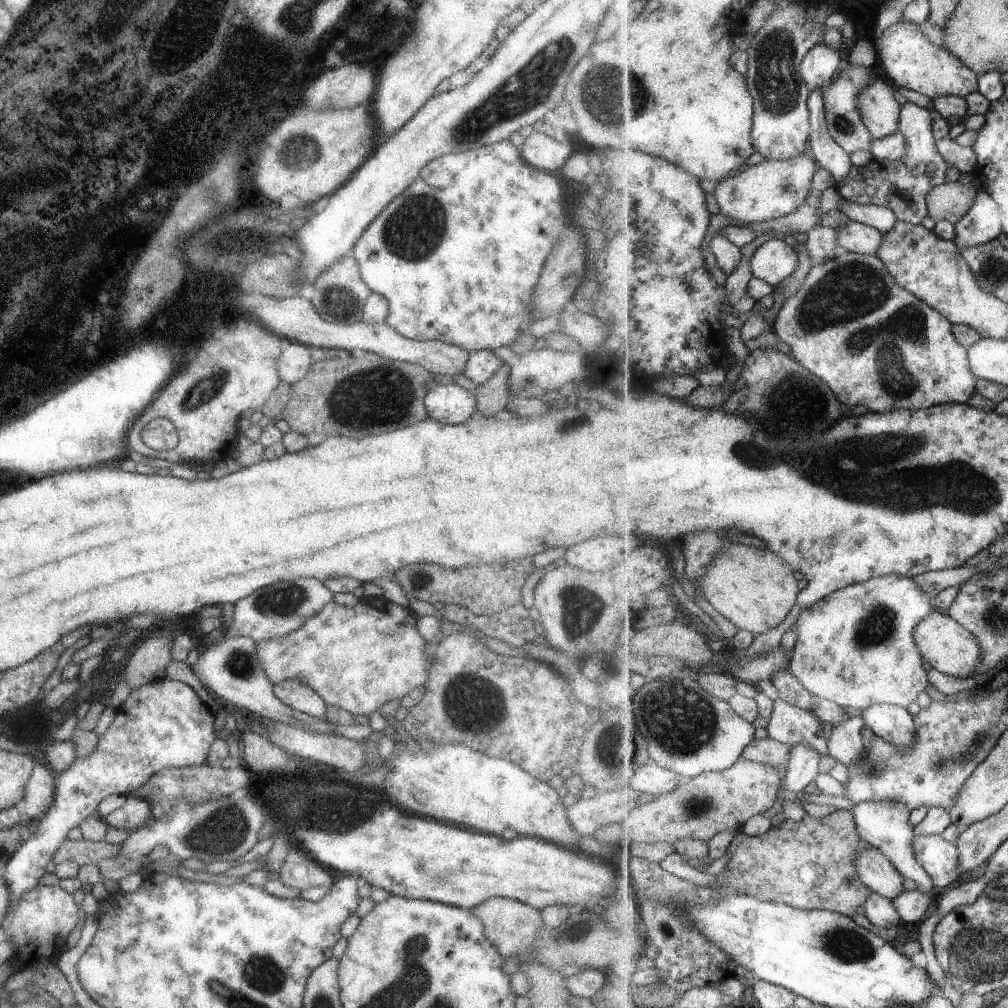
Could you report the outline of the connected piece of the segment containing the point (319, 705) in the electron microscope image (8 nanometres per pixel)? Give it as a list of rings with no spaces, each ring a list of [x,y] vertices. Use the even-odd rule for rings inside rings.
[[[287,679],[272,686],[273,696],[285,706],[309,716],[324,720],[326,704],[306,686],[296,680]]]

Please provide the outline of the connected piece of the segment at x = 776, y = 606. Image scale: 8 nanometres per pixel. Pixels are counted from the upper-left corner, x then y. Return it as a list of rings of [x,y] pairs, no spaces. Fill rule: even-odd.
[[[731,542],[731,544],[725,545],[721,551],[719,551],[714,557],[713,562],[711,564],[708,563],[707,574],[701,575],[699,580],[696,581],[698,592],[703,595],[706,600],[716,609],[716,611],[721,614],[723,617],[727,618],[733,625],[737,626],[739,629],[750,630],[753,632],[755,636],[758,634],[774,630],[775,627],[783,627],[788,626],[786,619],[787,614],[791,612],[791,608],[798,604],[798,596],[799,593],[802,592],[801,588],[799,588],[799,580],[795,578],[795,570],[791,568],[791,565],[784,559],[781,555],[775,554],[769,548],[756,548],[752,545],[743,545],[735,542]]]

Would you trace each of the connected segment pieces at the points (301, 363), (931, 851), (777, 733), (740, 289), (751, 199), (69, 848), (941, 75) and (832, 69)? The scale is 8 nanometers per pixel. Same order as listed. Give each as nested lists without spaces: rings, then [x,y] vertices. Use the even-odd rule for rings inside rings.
[[[283,341],[282,349],[276,358],[276,375],[280,382],[293,384],[309,369],[312,363],[309,345],[293,341]]]
[[[915,835],[913,839],[914,851],[917,860],[925,867],[928,875],[933,879],[934,886],[938,893],[959,884],[962,874],[960,863],[960,852],[956,842],[947,841],[940,835]]]
[[[781,698],[774,700],[774,711],[766,731],[769,738],[792,747],[806,744],[815,747],[821,756],[830,754],[823,734],[824,723],[809,709],[802,709]]]
[[[742,257],[735,272],[728,276],[723,285],[729,291],[729,298],[727,298],[726,303],[735,308],[736,312],[742,317],[753,311],[758,304],[749,292],[749,283],[753,277],[750,261]]]
[[[809,151],[787,160],[757,159],[739,174],[719,182],[713,194],[720,210],[736,218],[740,224],[765,222],[794,213],[799,207],[807,205],[818,168],[817,159]]]
[[[65,838],[53,852],[50,860],[53,864],[70,860],[78,865],[96,864],[104,858],[113,858],[118,851],[118,845],[112,845],[105,841],[88,841],[85,839],[70,840]]]
[[[900,19],[887,27],[882,35],[875,39],[876,54],[881,60],[885,77],[901,90],[914,90],[928,96],[933,101],[944,96],[964,97],[978,90],[977,73],[963,64],[946,46],[936,46],[921,33],[923,25]]]
[[[817,43],[800,64],[800,74],[812,91],[831,83],[841,66],[841,52],[836,47]]]

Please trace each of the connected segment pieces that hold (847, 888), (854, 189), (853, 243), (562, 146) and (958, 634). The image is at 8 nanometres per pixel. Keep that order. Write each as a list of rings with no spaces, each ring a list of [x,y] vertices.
[[[837,809],[832,813],[830,813],[829,815],[816,819],[813,818],[813,816],[809,816],[809,814],[806,814],[801,821],[797,822],[794,822],[793,820],[790,819],[785,819],[782,823],[779,823],[776,826],[772,826],[771,830],[769,830],[767,834],[758,837],[749,836],[746,829],[738,830],[734,834],[734,837],[732,838],[730,845],[727,847],[725,851],[726,856],[729,858],[728,865],[724,868],[724,871],[720,872],[717,875],[718,881],[715,884],[705,887],[710,888],[715,899],[719,899],[724,895],[725,898],[727,898],[727,895],[751,895],[763,901],[783,902],[783,904],[795,906],[795,908],[801,910],[819,909],[819,910],[833,911],[851,917],[857,914],[857,908],[859,908],[859,906],[861,907],[865,906],[871,894],[870,888],[866,885],[866,883],[862,881],[861,875],[859,874],[858,866],[856,865],[855,854],[860,853],[861,851],[864,851],[865,849],[868,849],[871,846],[873,845],[869,841],[865,840],[862,837],[862,834],[859,832],[857,823],[854,820],[854,814],[852,813],[851,810],[847,809]]]
[[[905,102],[900,112],[898,131],[905,137],[905,156],[896,161],[877,161],[866,165],[853,165],[842,183],[836,186],[843,198],[862,204],[877,205],[891,209],[898,220],[920,225],[928,215],[927,199],[930,192],[945,183],[949,170],[946,158],[939,152],[933,132],[933,113],[926,107]]]
[[[853,219],[837,230],[839,245],[847,251],[876,254],[883,244],[884,234],[880,230]]]
[[[534,130],[524,138],[518,153],[528,165],[555,174],[571,156],[571,150],[567,141],[558,142]]]
[[[933,610],[915,627],[914,637],[922,657],[932,668],[943,674],[967,678],[982,665],[982,646],[979,641],[967,627],[957,622],[948,612]]]

